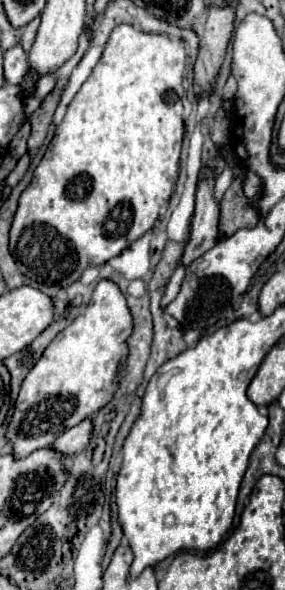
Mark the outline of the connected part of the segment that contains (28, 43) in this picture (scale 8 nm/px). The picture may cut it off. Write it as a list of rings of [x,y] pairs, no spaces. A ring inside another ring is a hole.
[[[36,17],[36,21],[30,21],[24,29],[22,29],[22,47],[26,49],[26,51],[30,51],[30,47],[32,47],[32,43],[34,43],[34,37],[36,37],[36,29],[38,29],[38,25],[40,25],[40,19]]]

